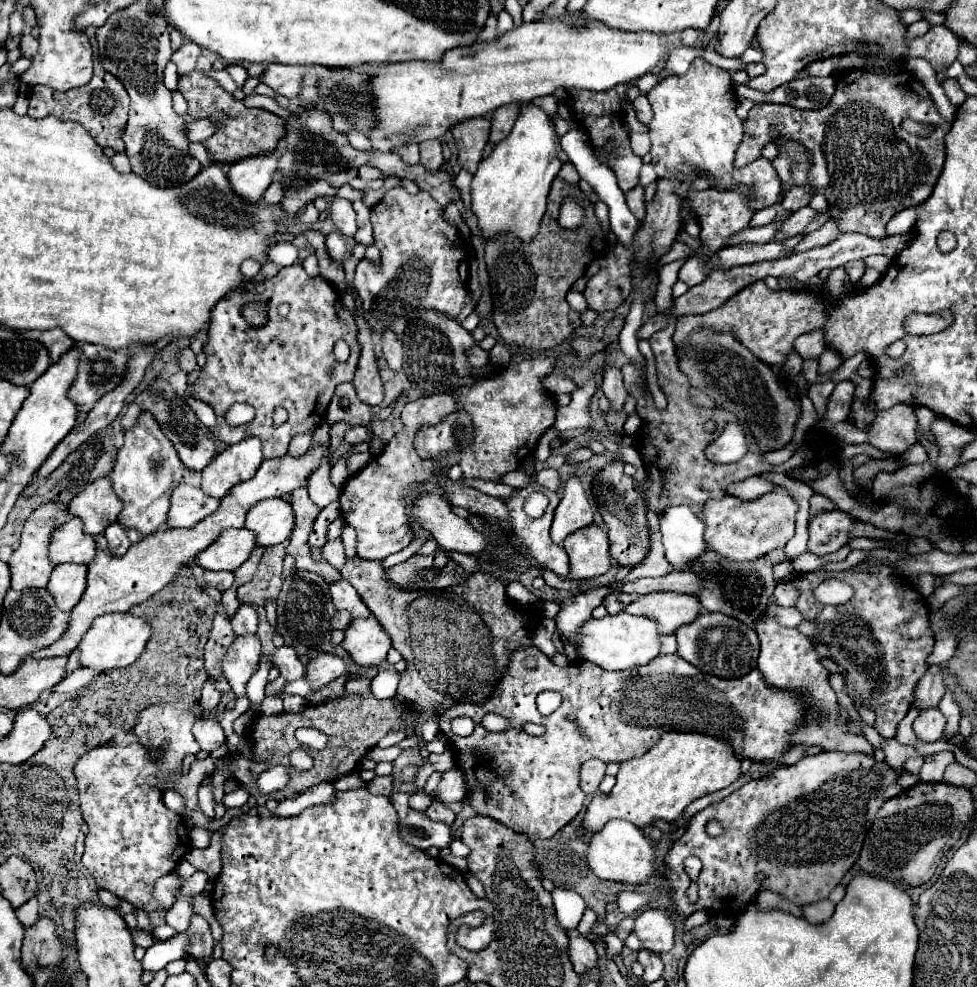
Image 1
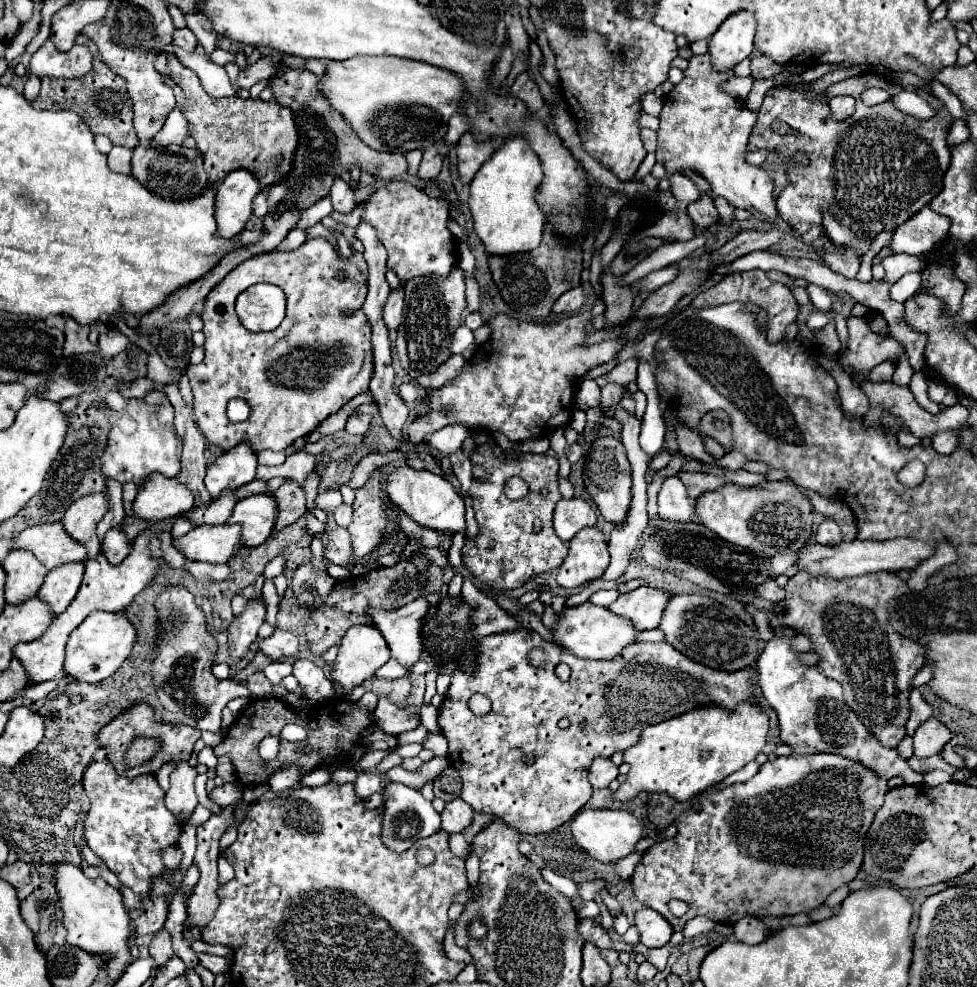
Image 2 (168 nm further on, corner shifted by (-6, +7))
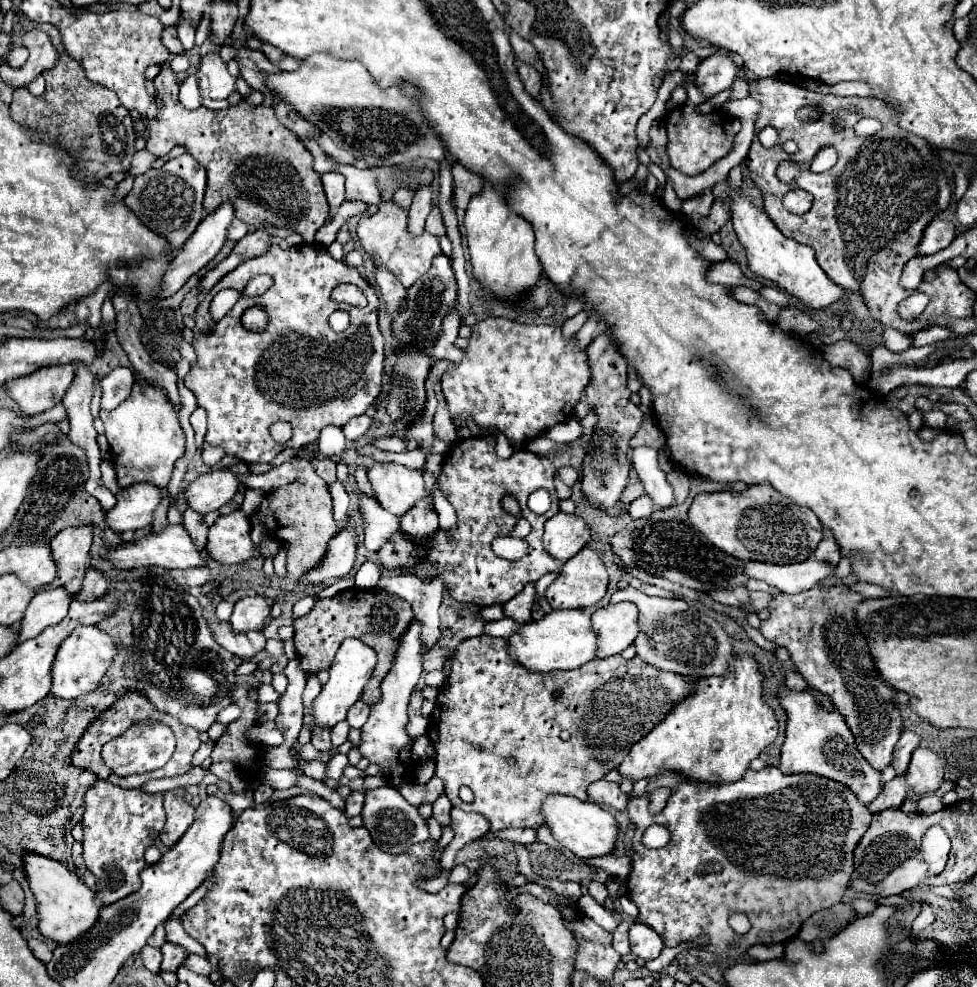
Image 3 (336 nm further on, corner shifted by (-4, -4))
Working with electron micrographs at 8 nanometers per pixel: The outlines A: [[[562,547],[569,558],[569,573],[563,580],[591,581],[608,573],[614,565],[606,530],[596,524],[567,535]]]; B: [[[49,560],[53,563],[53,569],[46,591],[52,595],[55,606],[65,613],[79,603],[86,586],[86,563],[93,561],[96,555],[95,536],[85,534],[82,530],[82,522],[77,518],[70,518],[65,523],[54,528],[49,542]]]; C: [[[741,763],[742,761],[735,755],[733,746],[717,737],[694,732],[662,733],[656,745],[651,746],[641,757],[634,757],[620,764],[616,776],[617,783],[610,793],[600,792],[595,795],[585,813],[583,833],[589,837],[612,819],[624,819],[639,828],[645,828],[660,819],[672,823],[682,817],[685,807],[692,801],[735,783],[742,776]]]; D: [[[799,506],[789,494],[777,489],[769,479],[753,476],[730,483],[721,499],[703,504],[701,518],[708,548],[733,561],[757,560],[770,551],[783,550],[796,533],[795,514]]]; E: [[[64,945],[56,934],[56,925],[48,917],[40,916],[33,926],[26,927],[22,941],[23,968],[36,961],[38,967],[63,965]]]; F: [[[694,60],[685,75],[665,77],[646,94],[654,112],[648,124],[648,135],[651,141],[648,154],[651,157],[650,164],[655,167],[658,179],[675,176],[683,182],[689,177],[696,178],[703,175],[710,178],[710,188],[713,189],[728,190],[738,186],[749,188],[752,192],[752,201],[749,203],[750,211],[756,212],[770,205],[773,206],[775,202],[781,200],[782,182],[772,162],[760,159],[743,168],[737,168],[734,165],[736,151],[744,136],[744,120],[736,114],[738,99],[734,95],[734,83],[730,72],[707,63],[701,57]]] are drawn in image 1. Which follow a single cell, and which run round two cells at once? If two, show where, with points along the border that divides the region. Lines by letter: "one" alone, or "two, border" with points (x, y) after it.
A: one
B: two, border (85, 564), (64, 562), (53, 566)
C: one
D: two, border (775, 488), (750, 500), (743, 500), (729, 494), (726, 495)
E: one
F: one

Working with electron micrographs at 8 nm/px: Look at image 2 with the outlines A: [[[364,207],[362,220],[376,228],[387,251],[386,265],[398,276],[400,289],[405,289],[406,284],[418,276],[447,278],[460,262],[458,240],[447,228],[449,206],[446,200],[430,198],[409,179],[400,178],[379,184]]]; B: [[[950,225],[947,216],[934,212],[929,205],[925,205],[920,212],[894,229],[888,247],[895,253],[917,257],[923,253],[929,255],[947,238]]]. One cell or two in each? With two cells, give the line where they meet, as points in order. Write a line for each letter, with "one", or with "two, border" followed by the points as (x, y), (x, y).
A: one
B: one

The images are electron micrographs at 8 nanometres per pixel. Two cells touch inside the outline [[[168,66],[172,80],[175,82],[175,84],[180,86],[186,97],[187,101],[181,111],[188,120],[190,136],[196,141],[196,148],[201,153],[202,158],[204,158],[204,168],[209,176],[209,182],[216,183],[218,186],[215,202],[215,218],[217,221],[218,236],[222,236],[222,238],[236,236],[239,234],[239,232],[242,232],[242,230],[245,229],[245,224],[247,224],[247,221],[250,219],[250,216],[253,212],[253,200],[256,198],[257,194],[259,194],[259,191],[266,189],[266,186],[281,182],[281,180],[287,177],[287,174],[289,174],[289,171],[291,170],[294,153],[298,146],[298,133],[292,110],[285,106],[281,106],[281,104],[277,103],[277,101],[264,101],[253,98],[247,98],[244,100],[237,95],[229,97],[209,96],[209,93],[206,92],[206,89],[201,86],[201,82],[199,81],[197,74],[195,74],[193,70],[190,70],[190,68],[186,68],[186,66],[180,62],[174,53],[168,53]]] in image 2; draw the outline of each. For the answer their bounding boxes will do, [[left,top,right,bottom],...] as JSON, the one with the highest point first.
[[168,53,298,189],[215,168,262,238]]

